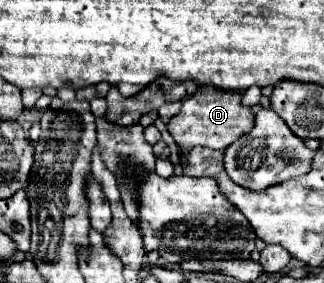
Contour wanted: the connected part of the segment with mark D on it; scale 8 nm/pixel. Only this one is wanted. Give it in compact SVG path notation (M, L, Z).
M201 84L197 92L181 102L181 112L173 116L167 124L175 142L189 150L193 146L207 146L215 150L225 150L239 136L247 134L255 124L255 114L251 106L243 104L243 94L233 90L219 90L213 84Z

